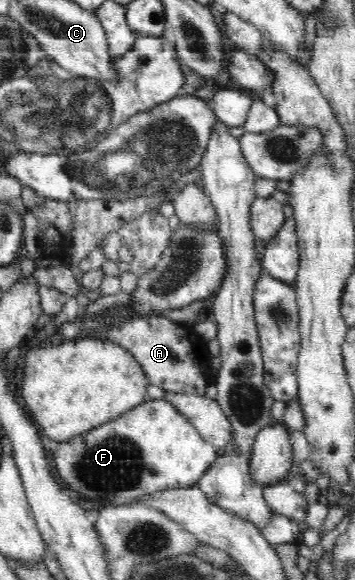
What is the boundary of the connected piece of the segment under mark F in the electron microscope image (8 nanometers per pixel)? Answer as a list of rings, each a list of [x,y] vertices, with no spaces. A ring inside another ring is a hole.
[[[151,399],[106,424],[72,437],[71,441],[55,444],[53,463],[57,469],[57,477],[67,487],[69,475],[73,471],[77,475],[73,479],[89,487],[83,491],[83,495],[95,499],[99,505],[131,505],[142,501],[143,497],[150,496],[151,493],[161,493],[165,489],[189,488],[201,479],[218,456],[218,449],[206,442],[170,403],[166,403],[164,399]]]

